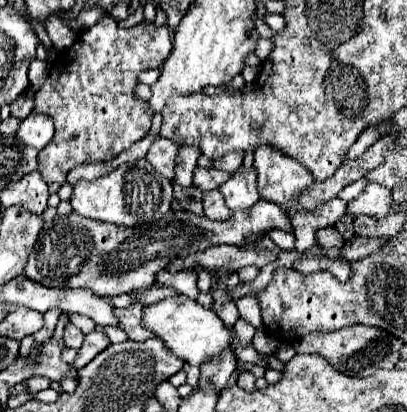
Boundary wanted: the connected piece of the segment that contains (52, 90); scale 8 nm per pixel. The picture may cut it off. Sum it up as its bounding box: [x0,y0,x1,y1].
[34,16,172,184]

